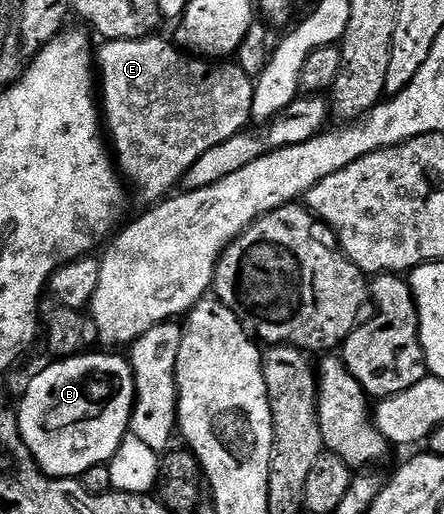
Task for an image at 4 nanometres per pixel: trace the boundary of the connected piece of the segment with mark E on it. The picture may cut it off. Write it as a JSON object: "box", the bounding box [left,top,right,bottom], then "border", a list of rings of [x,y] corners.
{"box":[95,38,255,205],"border":[[[157,38],[110,39],[102,42],[100,44],[102,47],[98,46],[95,51],[95,67],[99,72],[99,91],[103,96],[103,123],[107,128],[108,138],[111,140],[111,151],[115,156],[116,166],[119,168],[120,174],[131,184],[131,187],[131,182],[133,182],[138,197],[146,199],[146,204],[149,205],[164,200],[174,190],[172,187],[184,180],[191,165],[195,165],[199,161],[199,157],[203,157],[203,153],[215,149],[215,145],[223,145],[223,141],[242,134],[248,128],[245,126],[253,119],[253,88],[255,86],[254,76],[252,74],[249,76],[243,68],[236,67],[233,61],[210,61],[204,57],[194,57],[192,54],[183,53],[182,48],[174,45],[170,40],[169,44],[167,40]]]}

